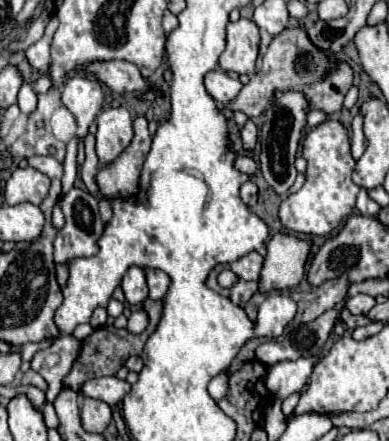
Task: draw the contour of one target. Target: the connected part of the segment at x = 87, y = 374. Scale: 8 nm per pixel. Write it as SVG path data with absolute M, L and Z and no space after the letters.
M146 299L144 301L144 311L148 313L150 317L150 323L148 327L140 333L140 335L134 335L130 333L128 329L116 329L116 327L100 327L96 329L90 337L86 337L82 341L82 349L80 349L80 355L78 359L74 361L72 365L72 371L64 377L64 385L70 385L74 391L78 391L80 383L86 381L86 379L94 379L94 377L102 377L102 375L114 375L130 355L140 355L142 353L142 347L146 343L146 339L150 337L150 333L156 329L158 325L158 319L160 319L160 311L162 311L162 301L152 301L152 299Z

